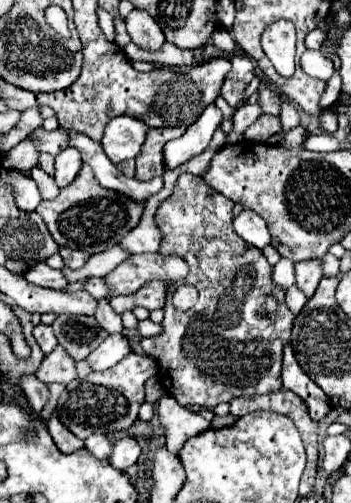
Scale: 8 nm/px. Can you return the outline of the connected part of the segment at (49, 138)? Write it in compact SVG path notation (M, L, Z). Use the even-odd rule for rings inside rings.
M37 128L31 136L33 136L39 152L49 152L53 156L59 154L61 150L65 150L69 146L69 134L63 128L57 128L53 132L47 132L43 128Z

